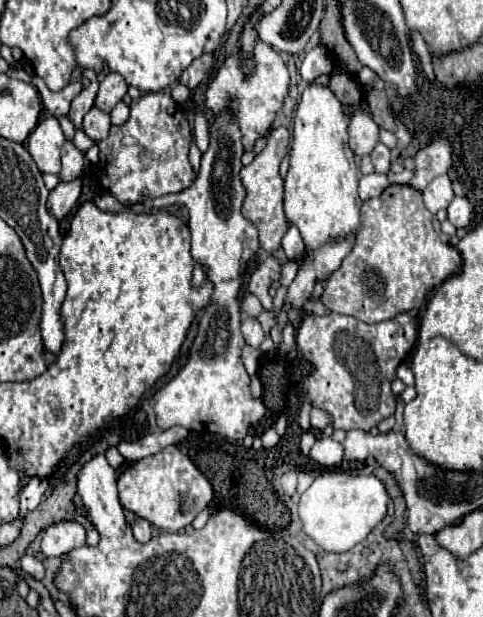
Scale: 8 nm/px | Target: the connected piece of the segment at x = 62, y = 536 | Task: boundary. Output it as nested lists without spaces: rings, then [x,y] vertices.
[[[60,520],[46,528],[44,540],[42,540],[42,552],[46,558],[62,556],[74,548],[80,548],[86,544],[86,530],[78,522]]]

